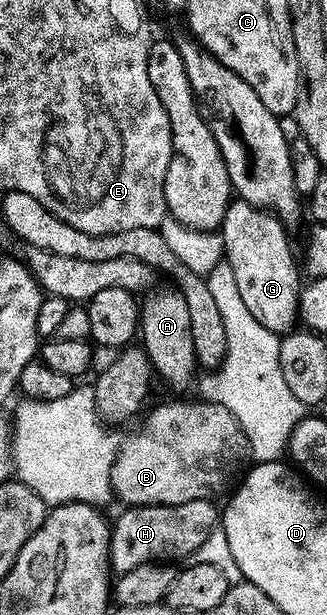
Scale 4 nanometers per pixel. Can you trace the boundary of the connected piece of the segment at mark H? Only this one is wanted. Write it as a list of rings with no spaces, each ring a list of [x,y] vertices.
[[[191,499],[187,503],[179,503],[178,505],[131,505],[122,508],[121,514],[117,517],[117,522],[114,520],[111,525],[111,532],[109,534],[109,568],[114,574],[120,575],[129,572],[139,567],[140,564],[147,564],[149,562],[176,562],[176,557],[185,557],[185,559],[192,558],[194,551],[203,544],[203,539],[207,539],[207,535],[211,535],[213,529],[218,528],[219,525],[219,509],[217,509],[212,500],[204,501],[203,499]]]

